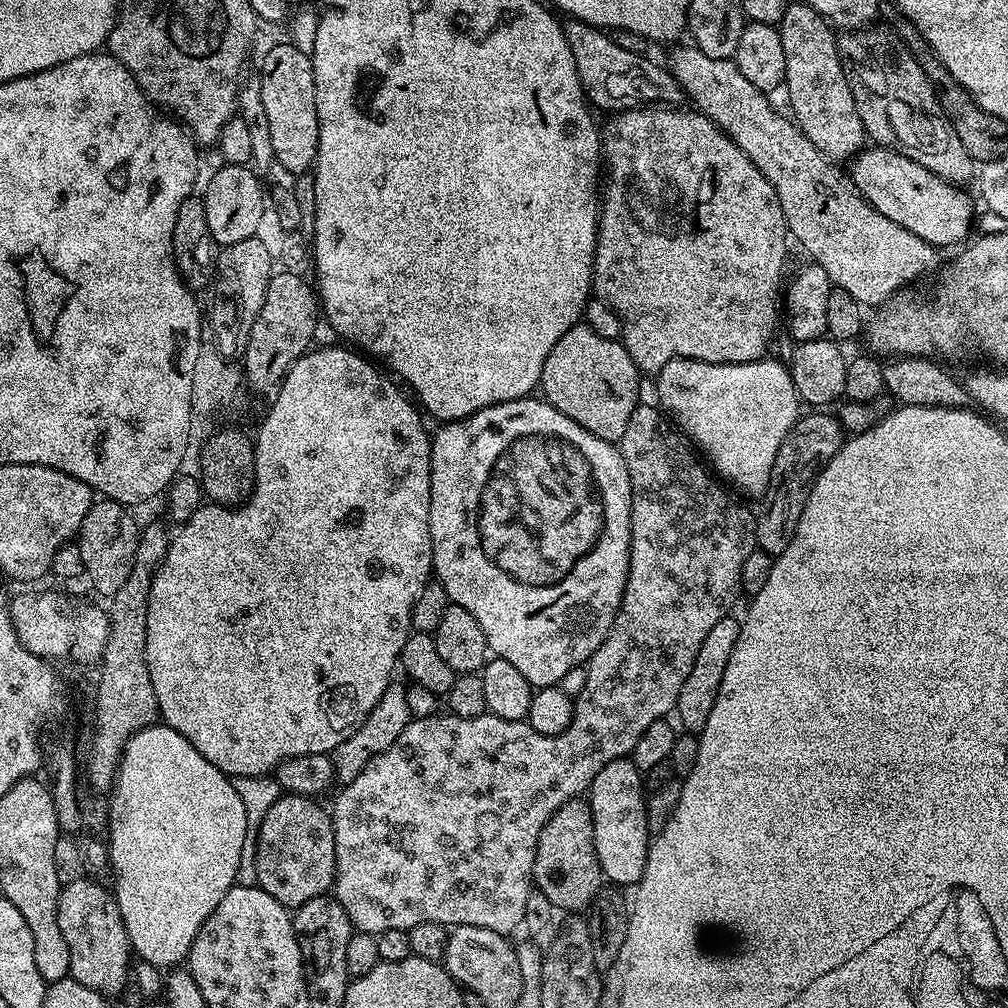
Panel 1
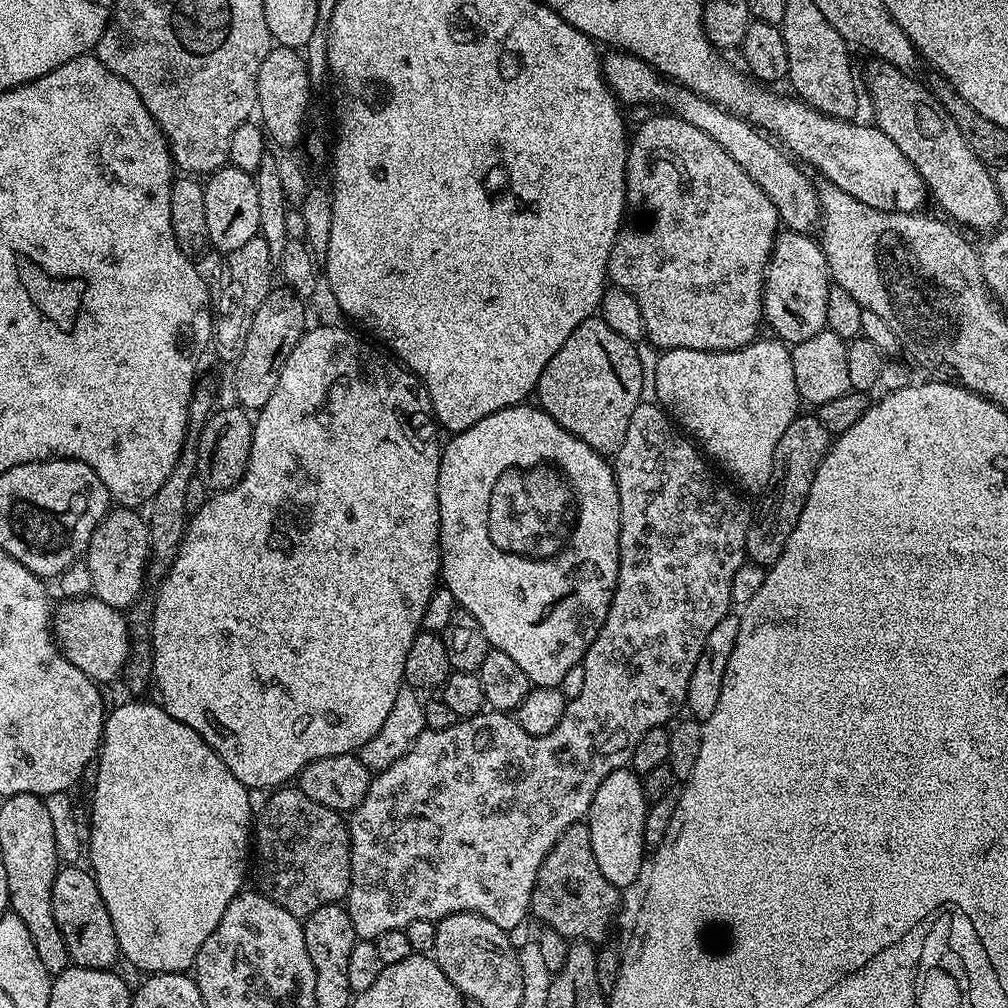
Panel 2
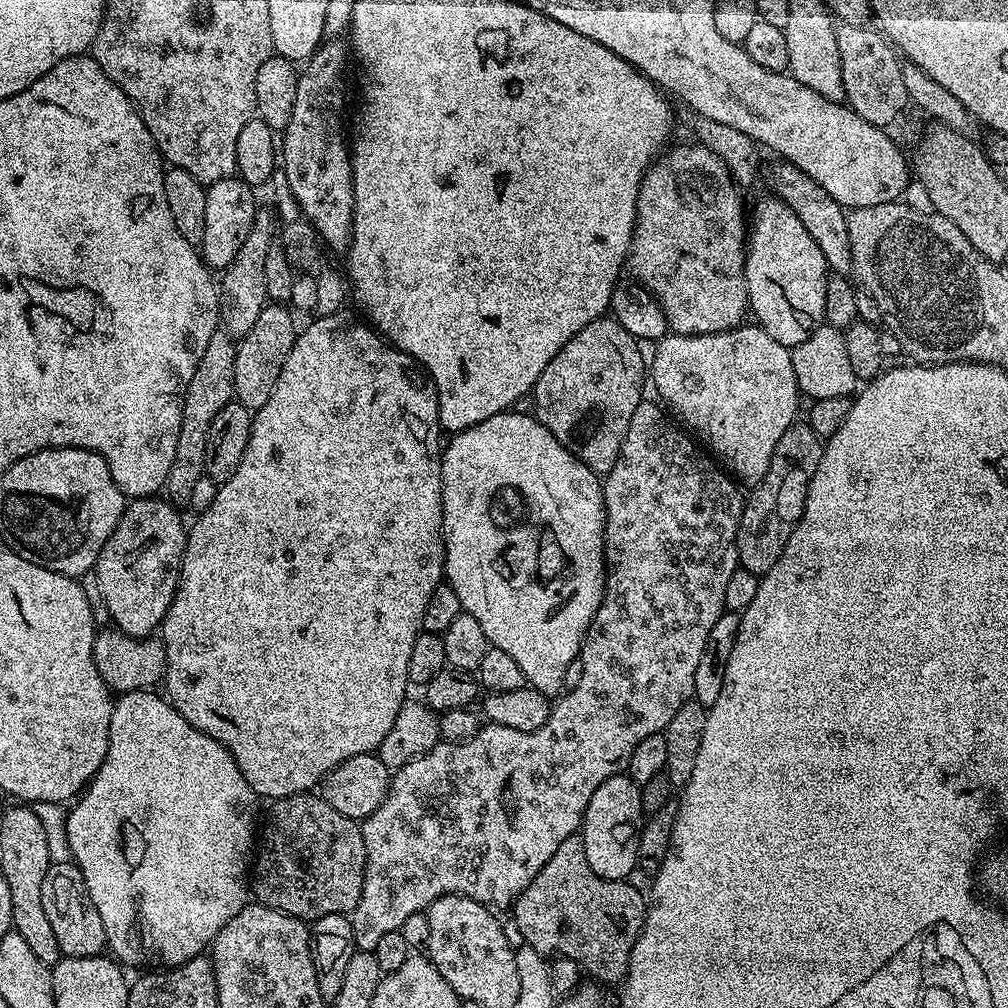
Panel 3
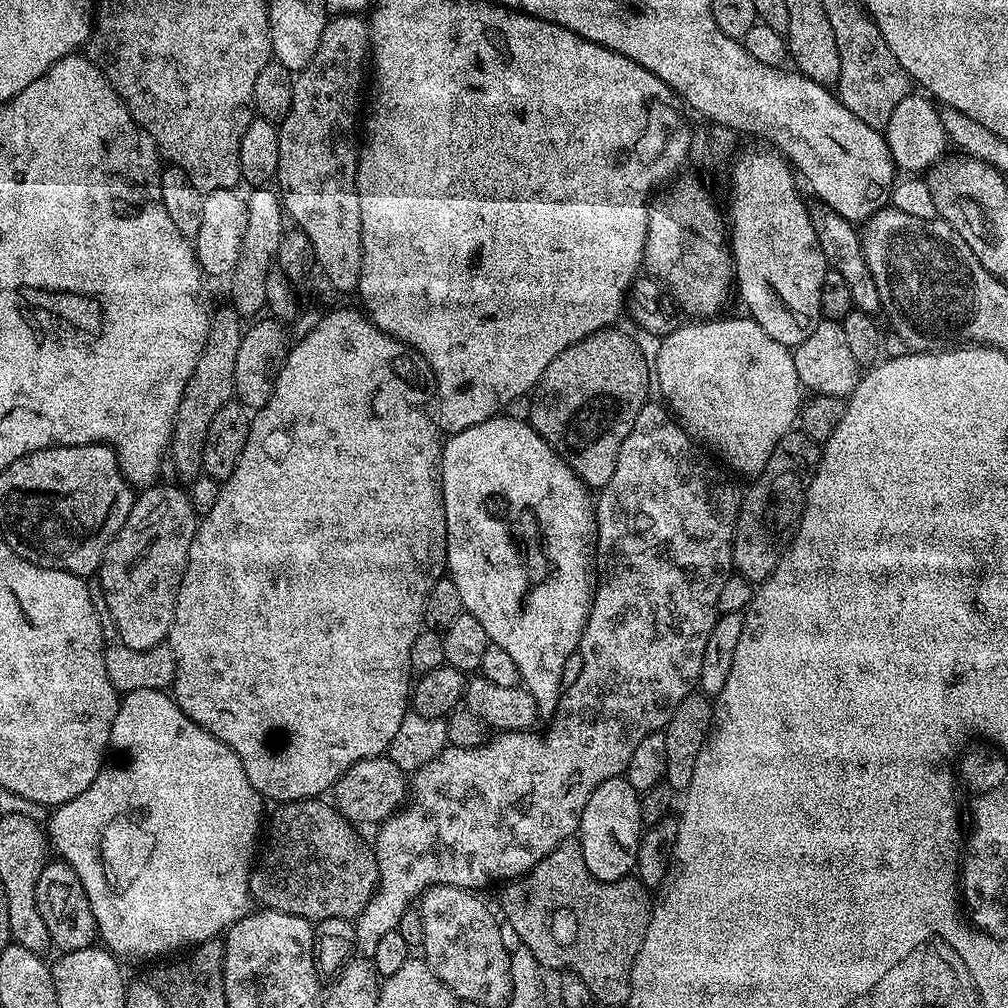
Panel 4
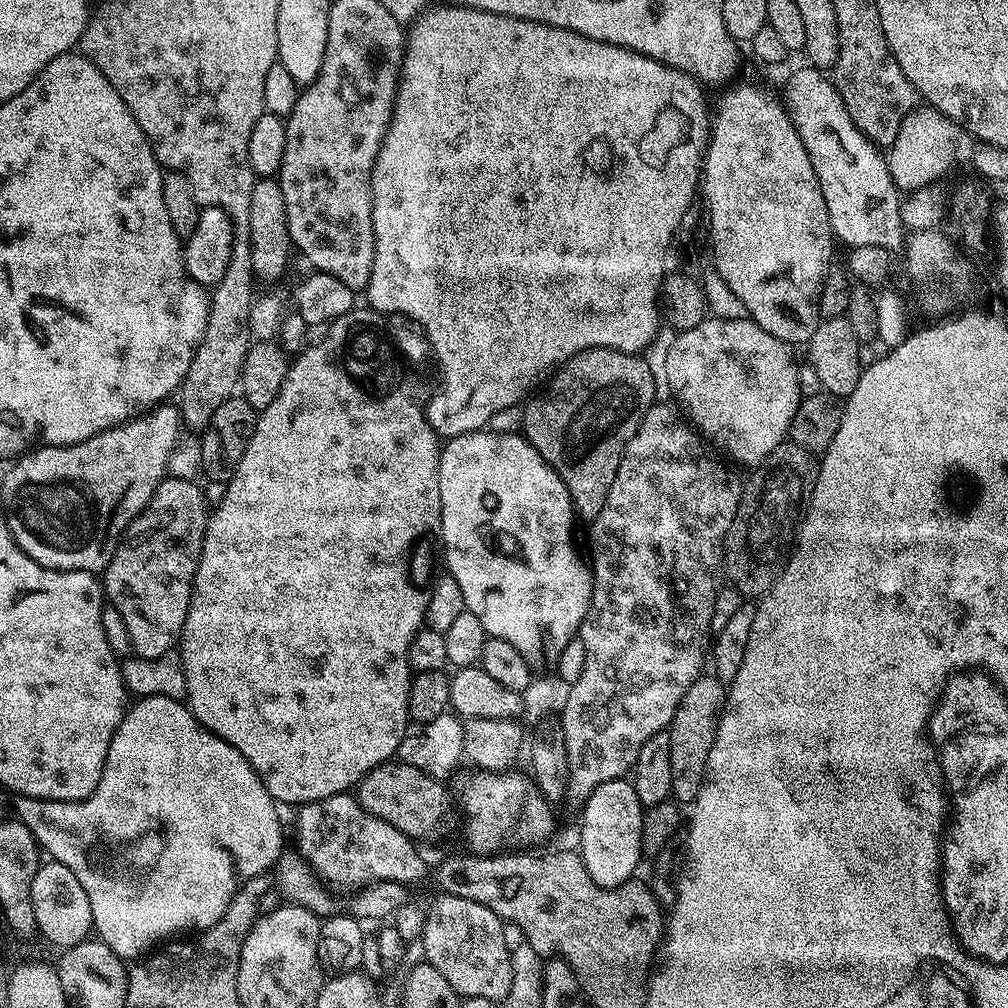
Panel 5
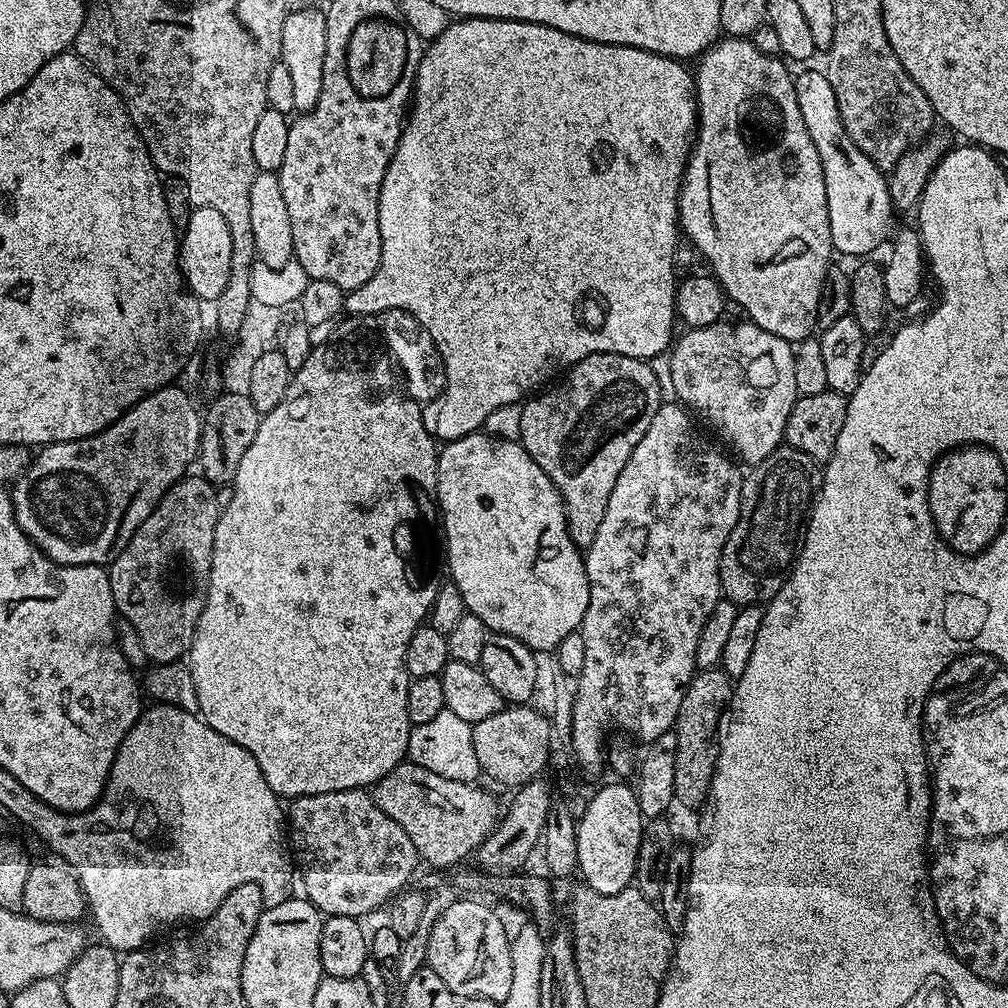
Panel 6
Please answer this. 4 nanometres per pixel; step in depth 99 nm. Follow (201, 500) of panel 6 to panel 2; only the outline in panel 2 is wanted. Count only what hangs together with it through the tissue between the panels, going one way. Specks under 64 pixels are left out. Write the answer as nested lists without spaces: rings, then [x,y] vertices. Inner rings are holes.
[[[113,507],[94,530],[86,553],[94,596],[119,610],[131,609],[141,599],[151,554],[147,519],[131,508]]]

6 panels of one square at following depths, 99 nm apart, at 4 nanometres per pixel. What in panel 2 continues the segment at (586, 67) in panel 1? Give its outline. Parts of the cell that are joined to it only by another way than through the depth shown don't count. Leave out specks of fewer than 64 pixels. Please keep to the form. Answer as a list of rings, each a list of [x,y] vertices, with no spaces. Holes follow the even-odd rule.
[[[612,50],[602,60],[603,80],[609,91],[616,97],[621,105],[627,104],[665,104],[665,109],[671,110],[675,115],[682,117],[690,126],[698,126],[702,134],[710,134],[758,186],[774,202],[780,215],[780,223],[787,231],[811,233],[821,223],[820,198],[817,185],[812,185],[810,177],[801,170],[801,165],[775,139],[769,138],[755,124],[730,114],[725,108],[694,94],[689,88],[683,88],[675,80],[661,76],[655,68],[642,62],[637,56],[629,52]]]

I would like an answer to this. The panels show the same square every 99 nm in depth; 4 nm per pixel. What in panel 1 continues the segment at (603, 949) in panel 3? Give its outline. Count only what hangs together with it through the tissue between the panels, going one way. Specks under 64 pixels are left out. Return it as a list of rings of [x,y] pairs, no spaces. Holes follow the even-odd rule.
[[[587,799],[568,800],[550,817],[538,838],[532,879],[539,892],[546,894],[564,914],[583,913],[602,891],[602,873],[594,850],[592,807]]]

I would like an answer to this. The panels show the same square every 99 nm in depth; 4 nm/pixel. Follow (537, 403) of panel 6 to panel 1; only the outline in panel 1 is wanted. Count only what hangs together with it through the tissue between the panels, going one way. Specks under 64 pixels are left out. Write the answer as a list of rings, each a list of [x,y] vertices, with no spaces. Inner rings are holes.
[[[581,322],[566,330],[566,334],[554,342],[554,350],[546,354],[538,388],[554,410],[566,414],[566,418],[578,422],[578,426],[598,438],[619,442],[626,434],[630,414],[634,414],[642,400],[640,379],[640,369],[620,340],[602,338]]]

